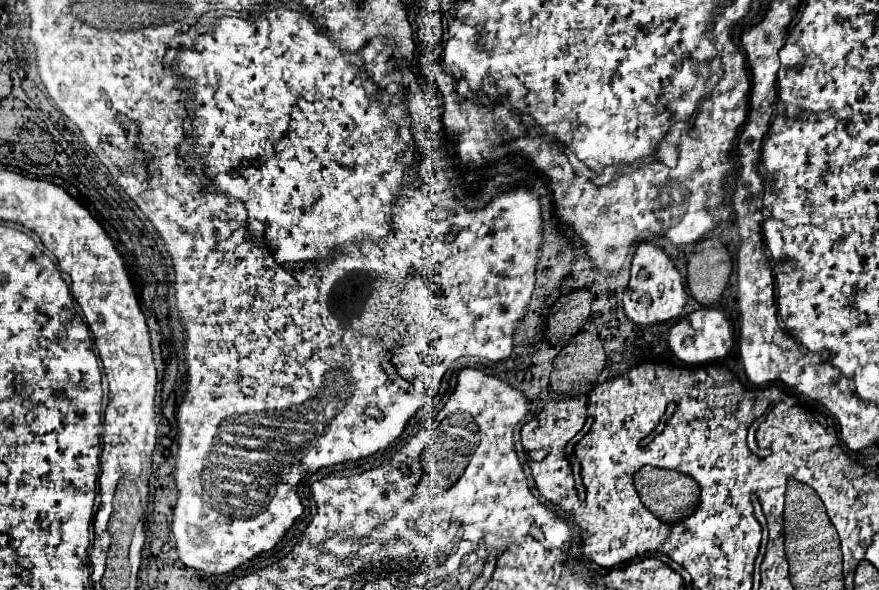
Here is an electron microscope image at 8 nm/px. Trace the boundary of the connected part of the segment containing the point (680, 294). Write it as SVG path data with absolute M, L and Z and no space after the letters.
M650 242L638 244L636 256L632 260L630 284L624 292L624 312L628 320L640 326L652 326L652 324L676 320L682 314L686 300L688 300L688 294L684 290L682 276L672 266L672 260L664 254L664 250Z

